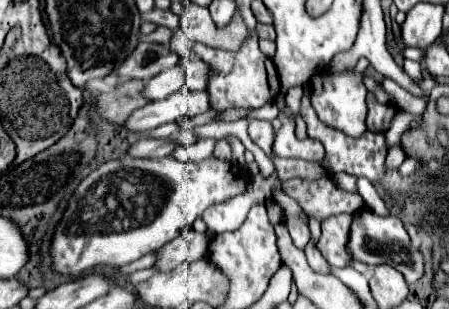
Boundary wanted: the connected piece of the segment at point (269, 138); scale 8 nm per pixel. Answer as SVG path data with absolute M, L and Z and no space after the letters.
M249 119L249 137L255 145L259 145L267 155L273 155L273 139L275 139L275 131L271 127L269 121L261 121L261 119Z

